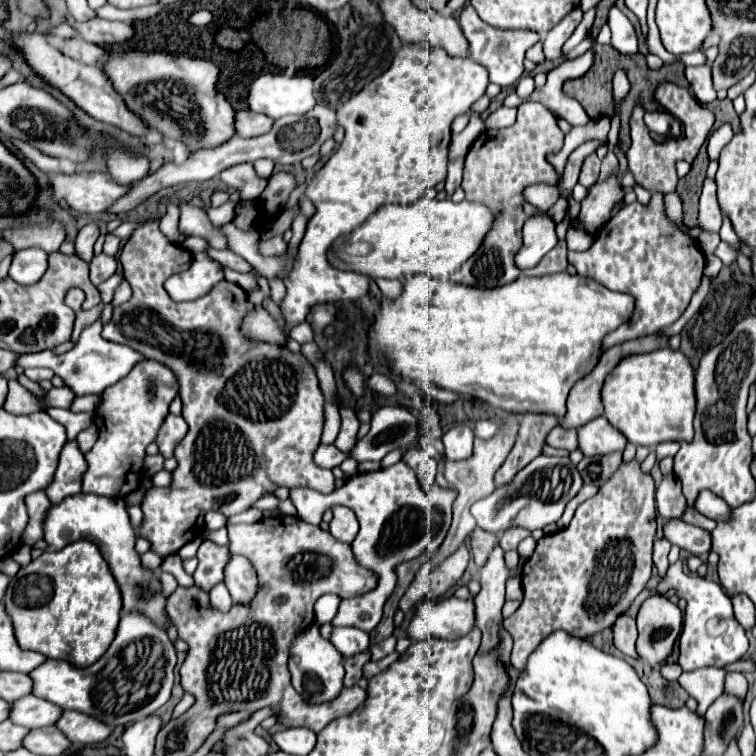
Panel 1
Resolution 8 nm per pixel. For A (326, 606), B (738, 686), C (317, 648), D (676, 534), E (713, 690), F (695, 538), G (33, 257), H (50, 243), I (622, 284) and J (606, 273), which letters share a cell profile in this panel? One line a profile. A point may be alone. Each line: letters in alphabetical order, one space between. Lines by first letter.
A
B
C
D F
E
G
H
I J

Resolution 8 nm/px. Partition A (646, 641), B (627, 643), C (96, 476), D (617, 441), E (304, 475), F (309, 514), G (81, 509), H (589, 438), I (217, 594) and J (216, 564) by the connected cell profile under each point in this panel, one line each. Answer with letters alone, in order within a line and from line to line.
A
B
C
D H
E
F
G
I
J

